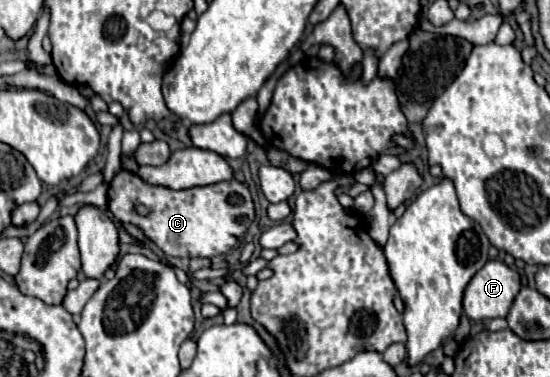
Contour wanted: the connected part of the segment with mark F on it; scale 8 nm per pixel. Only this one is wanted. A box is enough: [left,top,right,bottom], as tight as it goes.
[464,260,520,320]

